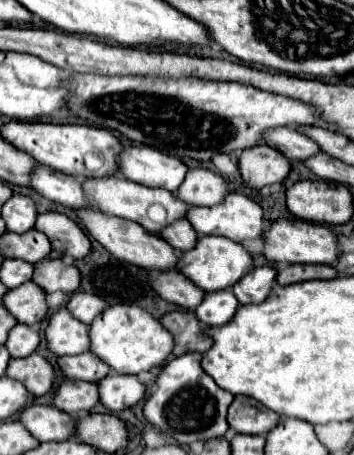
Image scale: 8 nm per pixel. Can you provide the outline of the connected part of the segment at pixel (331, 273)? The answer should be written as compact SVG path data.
M290 264L278 270L276 284L288 286L304 280L330 280L336 276L338 272L328 264Z

